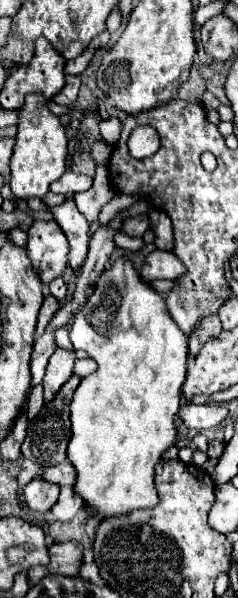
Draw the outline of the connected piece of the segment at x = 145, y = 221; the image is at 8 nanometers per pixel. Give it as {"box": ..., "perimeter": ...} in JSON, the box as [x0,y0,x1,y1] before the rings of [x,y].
{"box":[123,214,149,236],"perimeter":[[[139,214],[139,216],[133,216],[133,218],[125,220],[123,232],[129,234],[129,236],[143,236],[143,232],[147,228],[149,228],[149,216],[147,214]]]}

